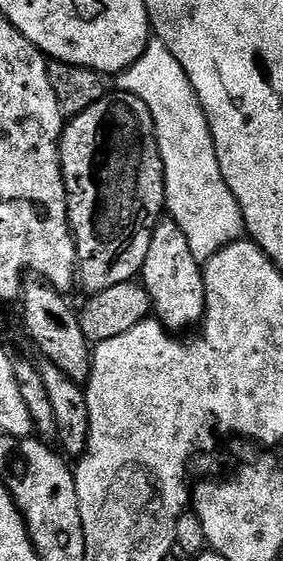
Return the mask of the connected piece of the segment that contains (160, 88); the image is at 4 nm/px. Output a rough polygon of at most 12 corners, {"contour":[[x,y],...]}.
{"contour":[[160,40],[121,71],[151,112],[168,217],[204,264],[242,237],[209,121]]}

